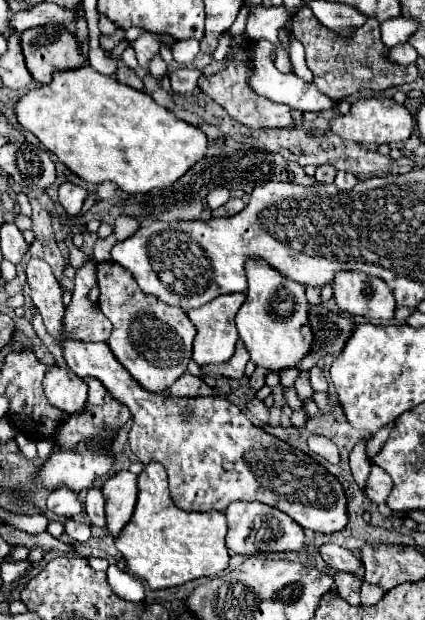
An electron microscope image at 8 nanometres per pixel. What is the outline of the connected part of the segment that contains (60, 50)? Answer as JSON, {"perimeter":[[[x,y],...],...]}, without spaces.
{"perimeter":[[[46,24],[38,28],[28,28],[22,32],[22,52],[26,56],[26,66],[32,74],[32,78],[40,84],[48,84],[52,80],[52,74],[58,70],[74,70],[84,66],[88,60],[82,54],[82,46],[76,40],[76,34],[70,32],[66,26],[58,24]]]}

